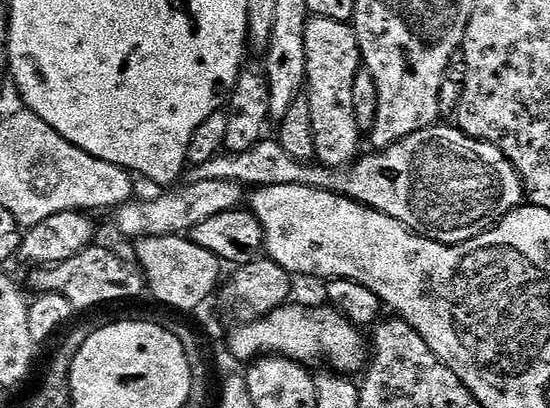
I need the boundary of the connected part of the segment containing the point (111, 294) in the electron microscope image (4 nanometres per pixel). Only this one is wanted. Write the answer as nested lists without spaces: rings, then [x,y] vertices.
[[[99,245],[86,247],[82,253],[61,263],[37,266],[33,271],[36,271],[32,275],[33,292],[53,291],[64,295],[76,309],[96,307],[99,303],[116,303],[119,299],[132,299],[146,291],[146,276],[139,263],[127,263],[110,248]]]

